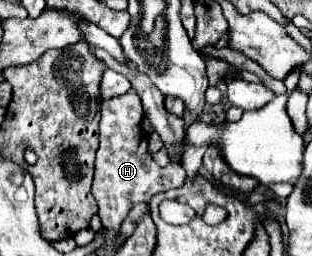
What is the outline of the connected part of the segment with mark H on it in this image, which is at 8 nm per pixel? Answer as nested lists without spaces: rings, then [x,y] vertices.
[[[133,89],[131,93],[101,103],[101,135],[95,161],[93,195],[97,200],[101,223],[109,231],[119,231],[119,225],[131,211],[131,205],[149,203],[155,193],[183,187],[183,181],[187,177],[181,165],[159,167],[151,159],[147,149],[147,133],[141,129],[141,117],[141,101]]]

